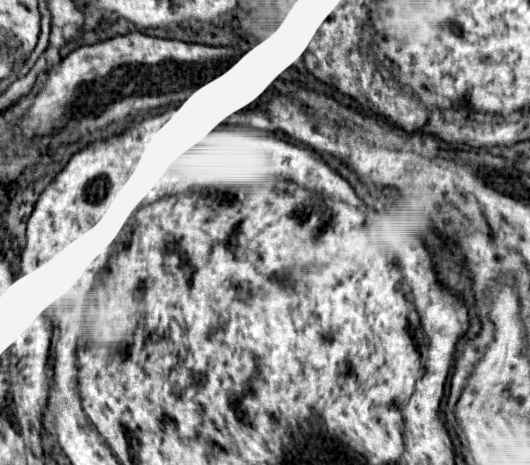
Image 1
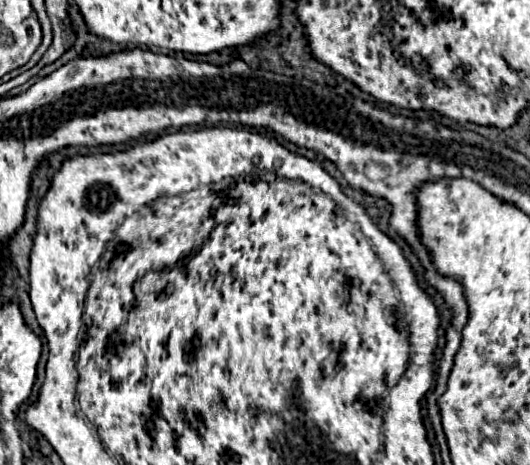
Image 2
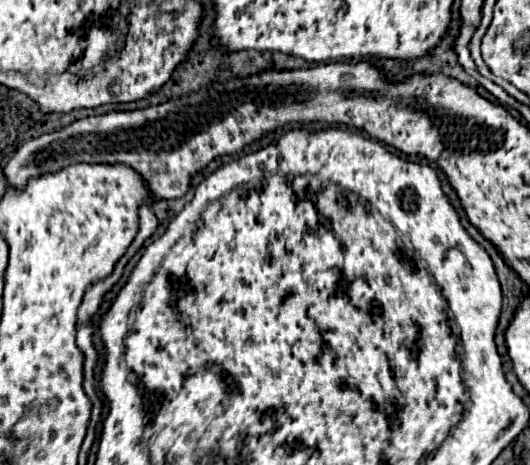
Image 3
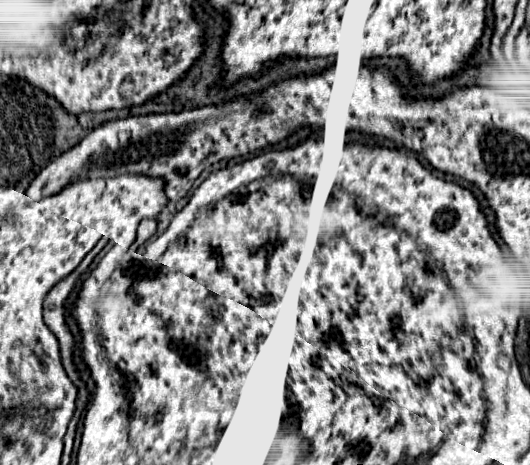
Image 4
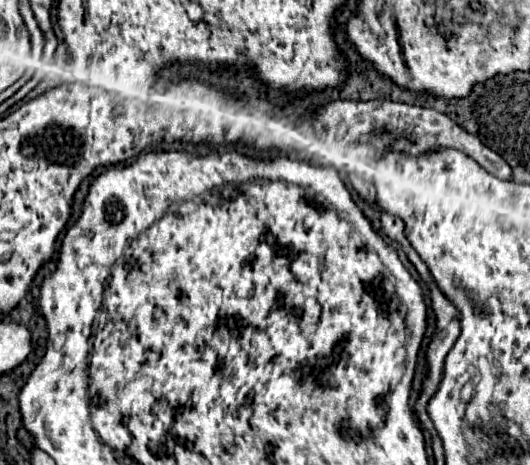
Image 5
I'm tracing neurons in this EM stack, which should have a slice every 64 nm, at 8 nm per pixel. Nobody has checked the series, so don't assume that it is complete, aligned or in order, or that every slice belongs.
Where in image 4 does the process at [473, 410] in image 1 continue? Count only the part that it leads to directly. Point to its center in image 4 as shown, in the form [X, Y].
[35, 235]

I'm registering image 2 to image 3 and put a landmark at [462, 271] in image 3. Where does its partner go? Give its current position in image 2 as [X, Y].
[64, 285]

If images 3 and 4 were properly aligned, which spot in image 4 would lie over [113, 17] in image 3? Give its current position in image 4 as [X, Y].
[126, 17]

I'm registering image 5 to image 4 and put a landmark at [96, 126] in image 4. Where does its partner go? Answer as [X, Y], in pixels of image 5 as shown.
[442, 115]

